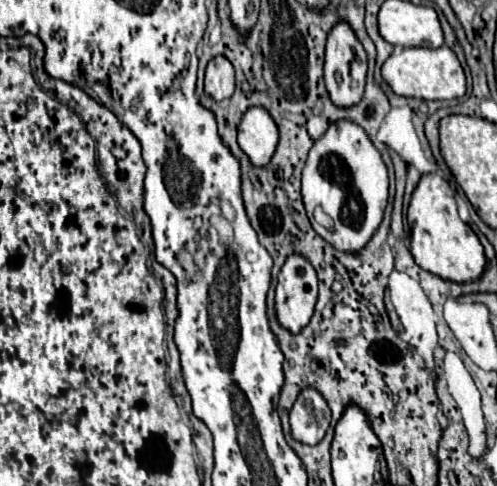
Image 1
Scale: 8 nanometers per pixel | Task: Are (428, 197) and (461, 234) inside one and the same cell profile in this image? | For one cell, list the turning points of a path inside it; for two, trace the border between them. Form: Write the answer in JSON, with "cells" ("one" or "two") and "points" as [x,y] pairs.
{"cells":"one","points":[[436,220],[452,231]]}

